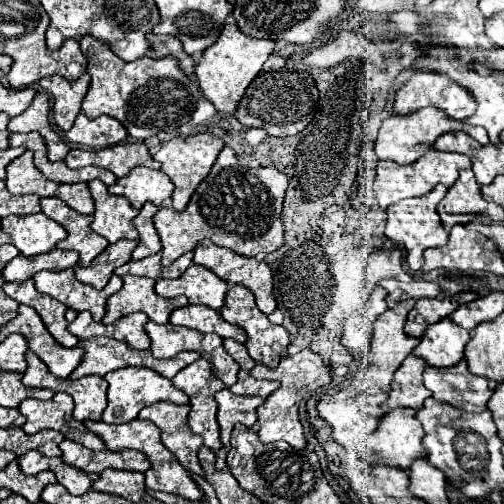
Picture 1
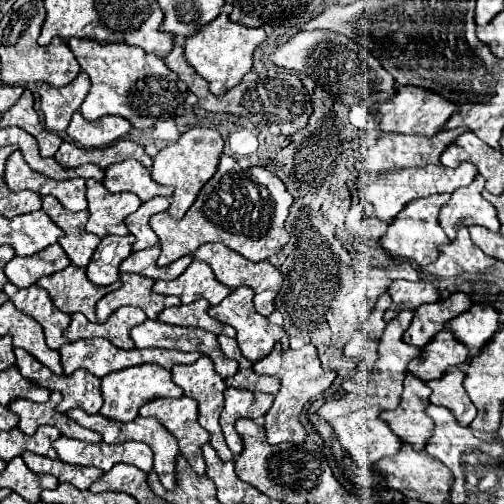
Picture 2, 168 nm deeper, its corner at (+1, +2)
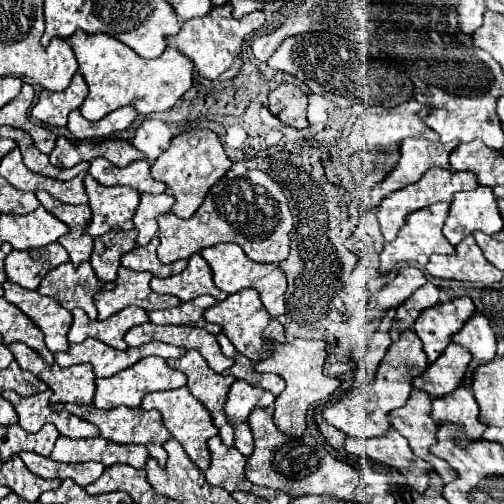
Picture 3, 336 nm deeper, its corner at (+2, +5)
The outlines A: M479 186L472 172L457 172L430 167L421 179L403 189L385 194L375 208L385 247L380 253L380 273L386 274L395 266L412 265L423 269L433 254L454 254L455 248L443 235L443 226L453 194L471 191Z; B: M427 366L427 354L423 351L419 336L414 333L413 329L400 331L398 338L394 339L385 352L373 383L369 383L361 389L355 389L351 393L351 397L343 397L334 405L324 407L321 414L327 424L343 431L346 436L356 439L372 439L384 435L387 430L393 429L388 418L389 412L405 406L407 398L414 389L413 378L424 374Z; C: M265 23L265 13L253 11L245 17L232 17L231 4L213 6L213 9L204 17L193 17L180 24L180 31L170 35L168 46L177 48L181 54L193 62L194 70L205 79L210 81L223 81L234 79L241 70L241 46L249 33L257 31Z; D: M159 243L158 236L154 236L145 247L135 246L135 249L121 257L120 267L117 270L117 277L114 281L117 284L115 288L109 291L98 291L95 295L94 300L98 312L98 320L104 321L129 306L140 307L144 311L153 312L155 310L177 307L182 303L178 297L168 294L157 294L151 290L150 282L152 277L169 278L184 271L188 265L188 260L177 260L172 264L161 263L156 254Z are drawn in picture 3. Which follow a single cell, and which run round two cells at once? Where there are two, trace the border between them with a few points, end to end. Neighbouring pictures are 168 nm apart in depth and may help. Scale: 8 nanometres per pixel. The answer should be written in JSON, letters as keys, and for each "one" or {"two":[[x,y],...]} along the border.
{"A":{"two":[[449,202],[436,201],[413,210],[404,219],[396,232],[396,237],[386,242]]},"B":"one","C":"one","D":{"two":[[120,266],[148,271],[153,276]]}}

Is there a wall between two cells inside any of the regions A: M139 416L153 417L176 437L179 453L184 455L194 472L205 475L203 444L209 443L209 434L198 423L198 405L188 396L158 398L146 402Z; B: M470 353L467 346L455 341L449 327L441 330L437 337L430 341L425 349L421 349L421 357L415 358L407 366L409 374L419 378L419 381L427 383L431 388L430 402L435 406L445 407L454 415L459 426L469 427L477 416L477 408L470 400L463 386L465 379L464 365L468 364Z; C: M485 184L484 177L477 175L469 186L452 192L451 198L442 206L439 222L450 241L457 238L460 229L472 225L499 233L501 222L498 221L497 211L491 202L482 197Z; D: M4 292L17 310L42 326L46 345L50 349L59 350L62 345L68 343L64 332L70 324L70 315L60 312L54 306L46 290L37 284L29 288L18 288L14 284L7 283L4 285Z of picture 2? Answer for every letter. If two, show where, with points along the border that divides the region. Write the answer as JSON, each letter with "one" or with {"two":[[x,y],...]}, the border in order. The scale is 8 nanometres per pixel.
{"A":"one","B":{"two":[[463,366],[458,364],[438,380],[426,382]]},"C":"one","D":"one"}

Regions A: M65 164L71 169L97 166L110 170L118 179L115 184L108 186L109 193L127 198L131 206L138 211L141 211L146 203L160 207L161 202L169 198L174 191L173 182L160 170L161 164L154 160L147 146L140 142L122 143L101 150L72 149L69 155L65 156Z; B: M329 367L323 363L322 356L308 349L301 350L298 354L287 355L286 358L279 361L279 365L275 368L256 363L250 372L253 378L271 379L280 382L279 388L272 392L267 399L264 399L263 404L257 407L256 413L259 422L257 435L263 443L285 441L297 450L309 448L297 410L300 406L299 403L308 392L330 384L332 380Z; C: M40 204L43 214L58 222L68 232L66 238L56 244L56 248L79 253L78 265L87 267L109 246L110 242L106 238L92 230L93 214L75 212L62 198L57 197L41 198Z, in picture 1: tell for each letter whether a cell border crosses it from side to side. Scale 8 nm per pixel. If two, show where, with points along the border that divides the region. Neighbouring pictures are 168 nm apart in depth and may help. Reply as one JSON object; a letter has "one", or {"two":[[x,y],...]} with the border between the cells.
{"A":{"two":[[159,169],[139,165],[118,179]]},"B":"one","C":"one"}

